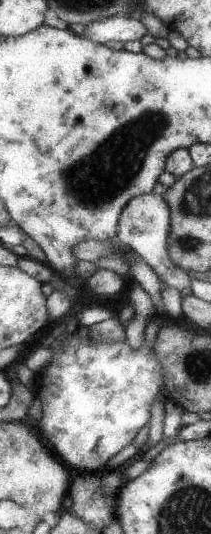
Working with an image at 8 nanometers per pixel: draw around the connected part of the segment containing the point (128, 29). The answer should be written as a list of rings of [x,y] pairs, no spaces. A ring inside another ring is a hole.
[[[126,16],[97,20],[84,28],[83,36],[100,44],[107,43],[107,41],[127,43],[134,39],[143,39],[143,35],[147,33],[147,27],[142,22]]]

